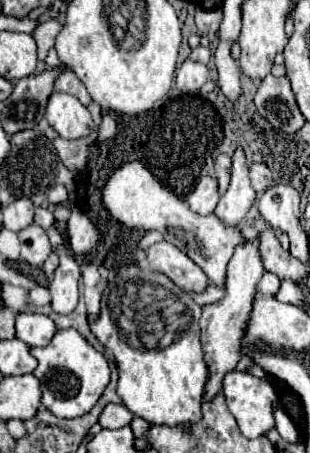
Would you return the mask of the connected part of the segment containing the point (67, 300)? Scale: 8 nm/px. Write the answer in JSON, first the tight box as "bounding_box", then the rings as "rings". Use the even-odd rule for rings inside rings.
{"bounding_box":[48,225,81,314],"rings":[[[55,225],[49,229],[48,236],[52,248],[60,258],[59,268],[55,270],[55,276],[49,284],[49,292],[53,296],[51,306],[59,314],[69,314],[75,310],[77,298],[80,297],[81,266],[75,262],[72,252],[66,250],[64,239]]]}

